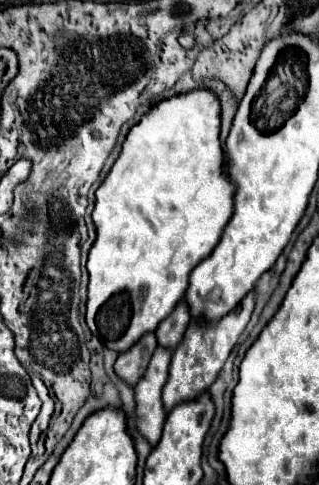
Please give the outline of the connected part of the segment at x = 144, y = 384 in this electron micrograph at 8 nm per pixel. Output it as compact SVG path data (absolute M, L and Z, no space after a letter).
M157 347L145 375L135 385L135 413L137 413L137 429L149 441L151 447L157 445L161 437L161 429L165 423L165 411L161 403L161 389L167 381L167 369L171 361L171 351Z

